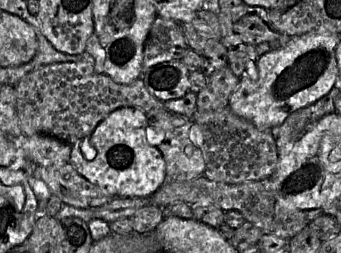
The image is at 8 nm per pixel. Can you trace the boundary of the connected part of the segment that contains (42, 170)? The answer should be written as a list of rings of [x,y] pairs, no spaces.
[[[70,163],[52,167],[37,166],[33,176],[47,184],[51,195],[73,207],[95,208],[114,198],[105,195],[96,185],[81,176]]]

